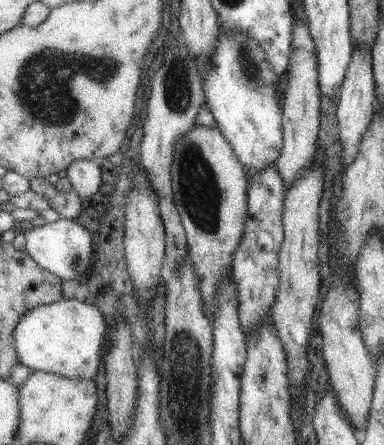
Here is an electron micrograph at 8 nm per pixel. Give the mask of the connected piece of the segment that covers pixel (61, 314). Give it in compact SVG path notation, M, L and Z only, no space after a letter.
M71 299L35 306L32 311L25 312L12 338L21 366L64 378L91 379L99 374L105 334L101 312L91 304Z

